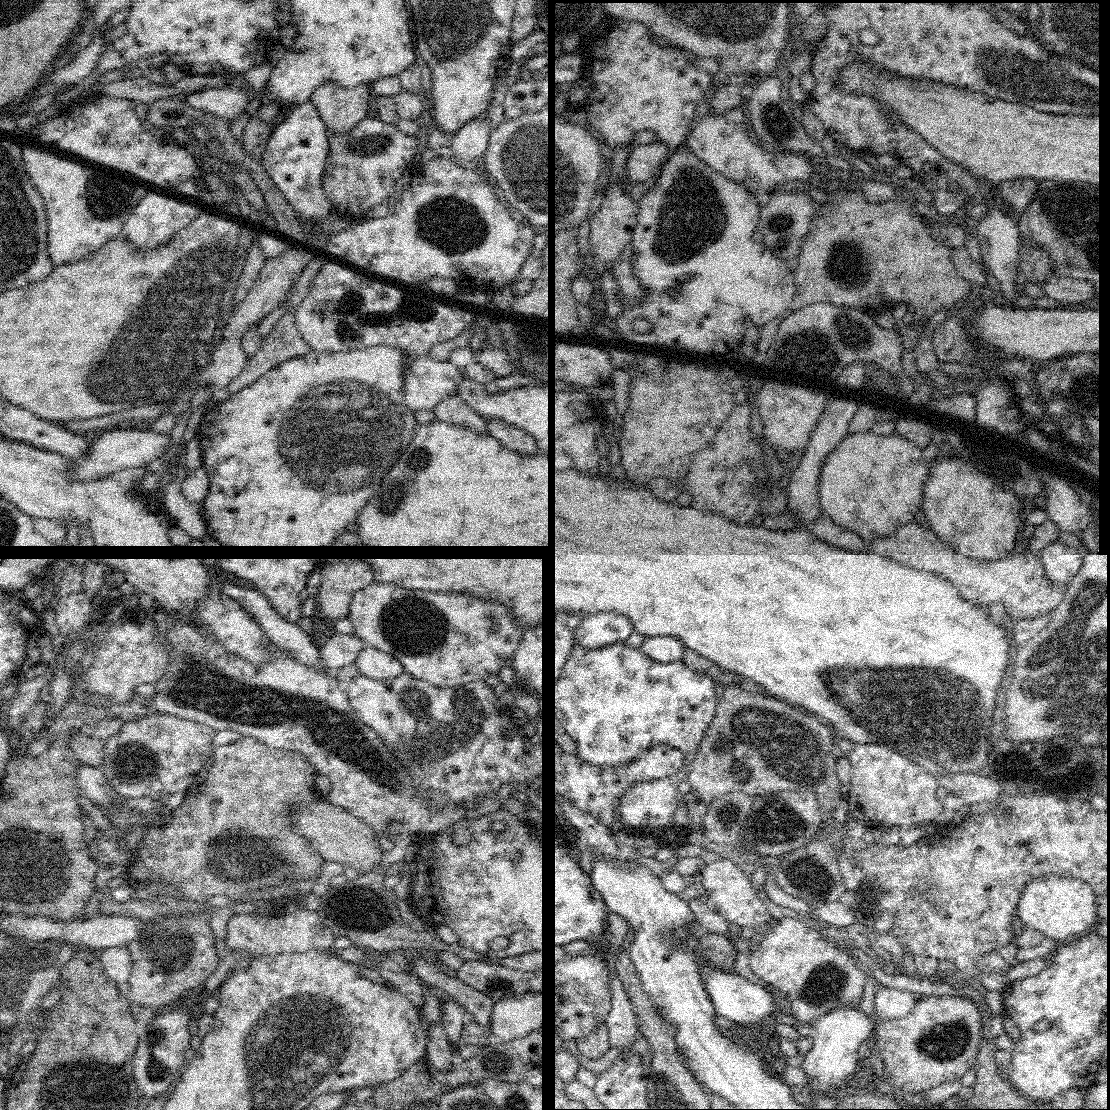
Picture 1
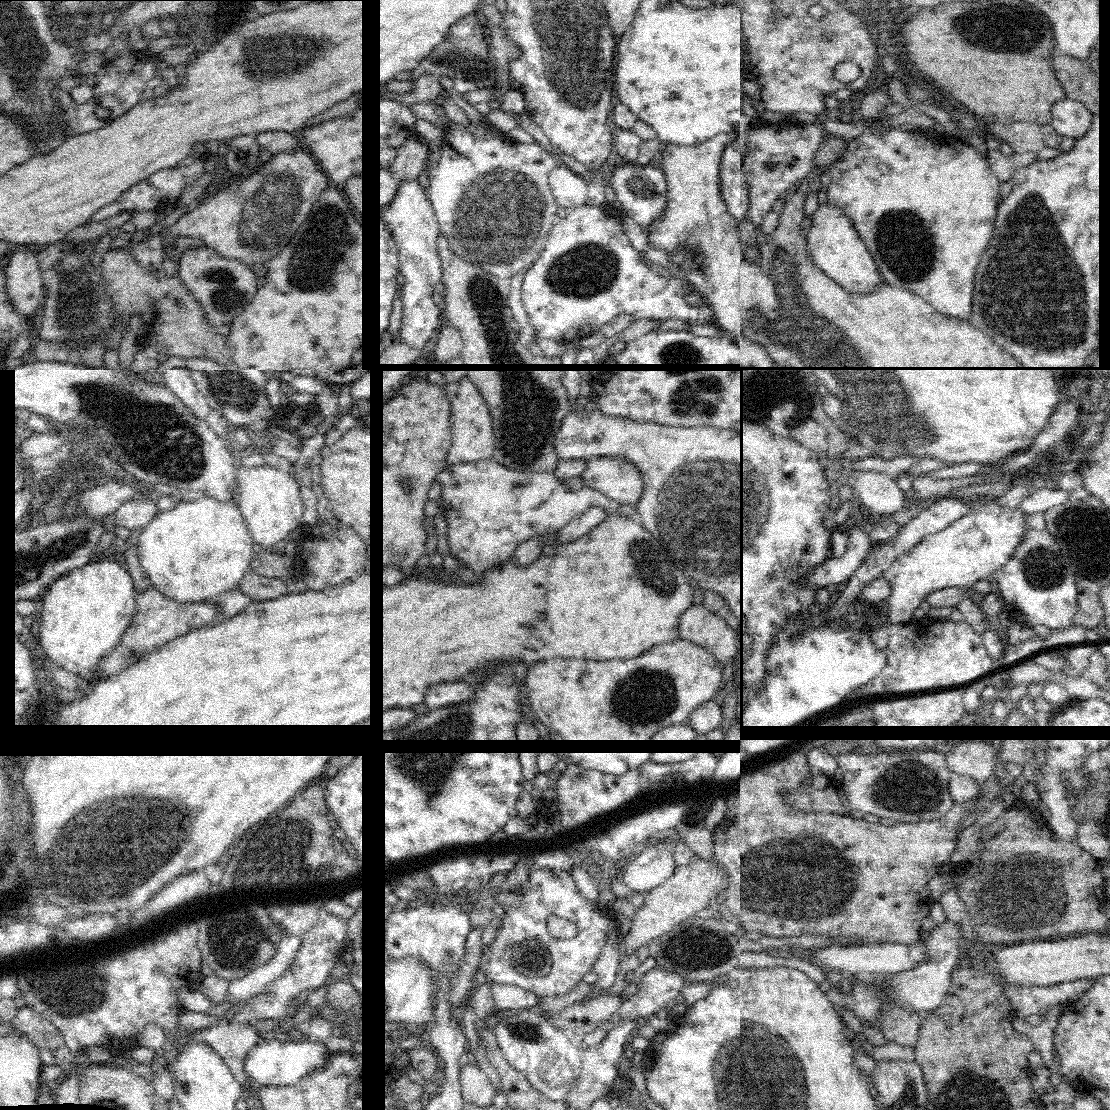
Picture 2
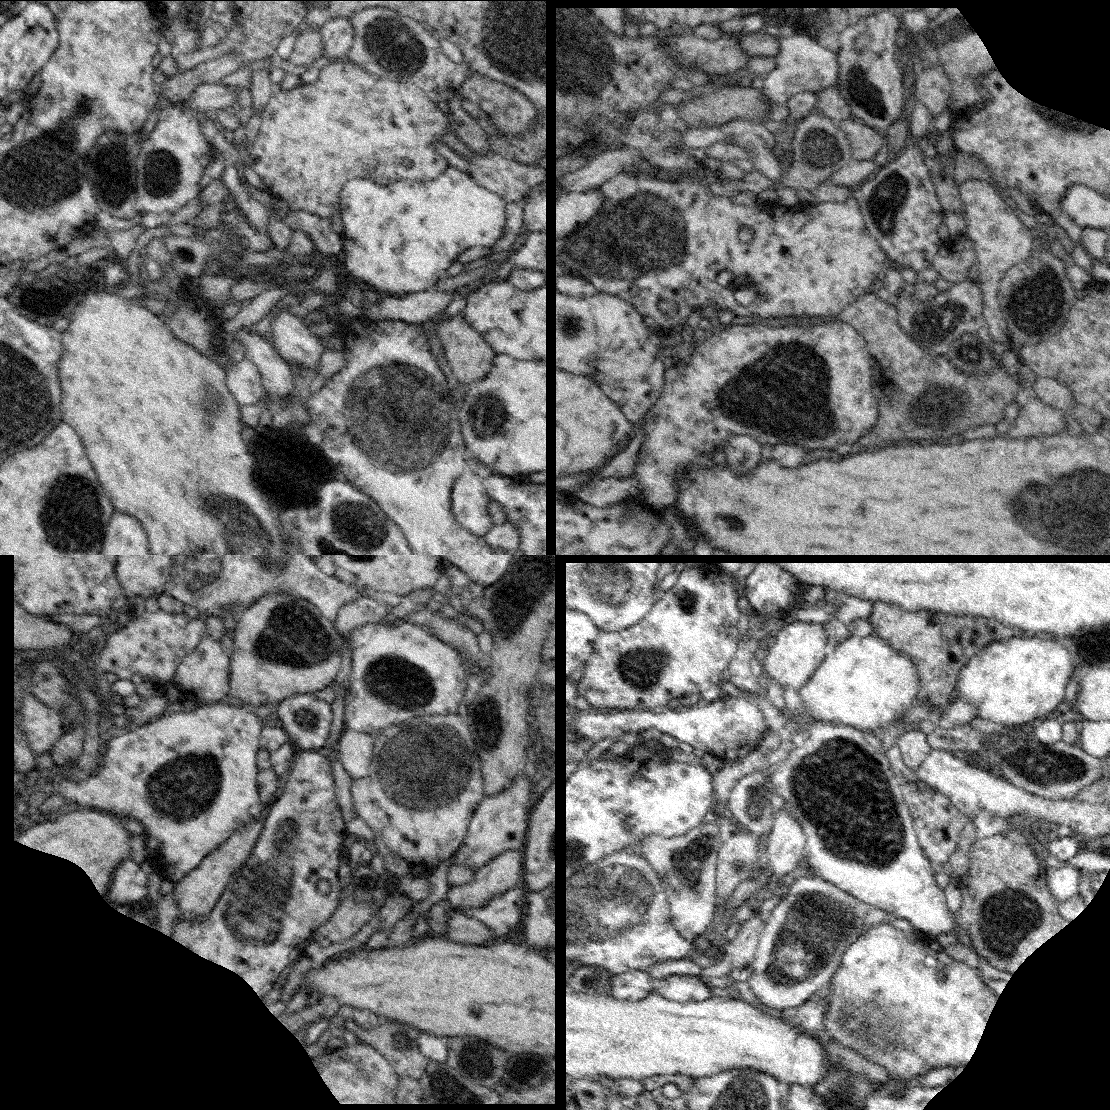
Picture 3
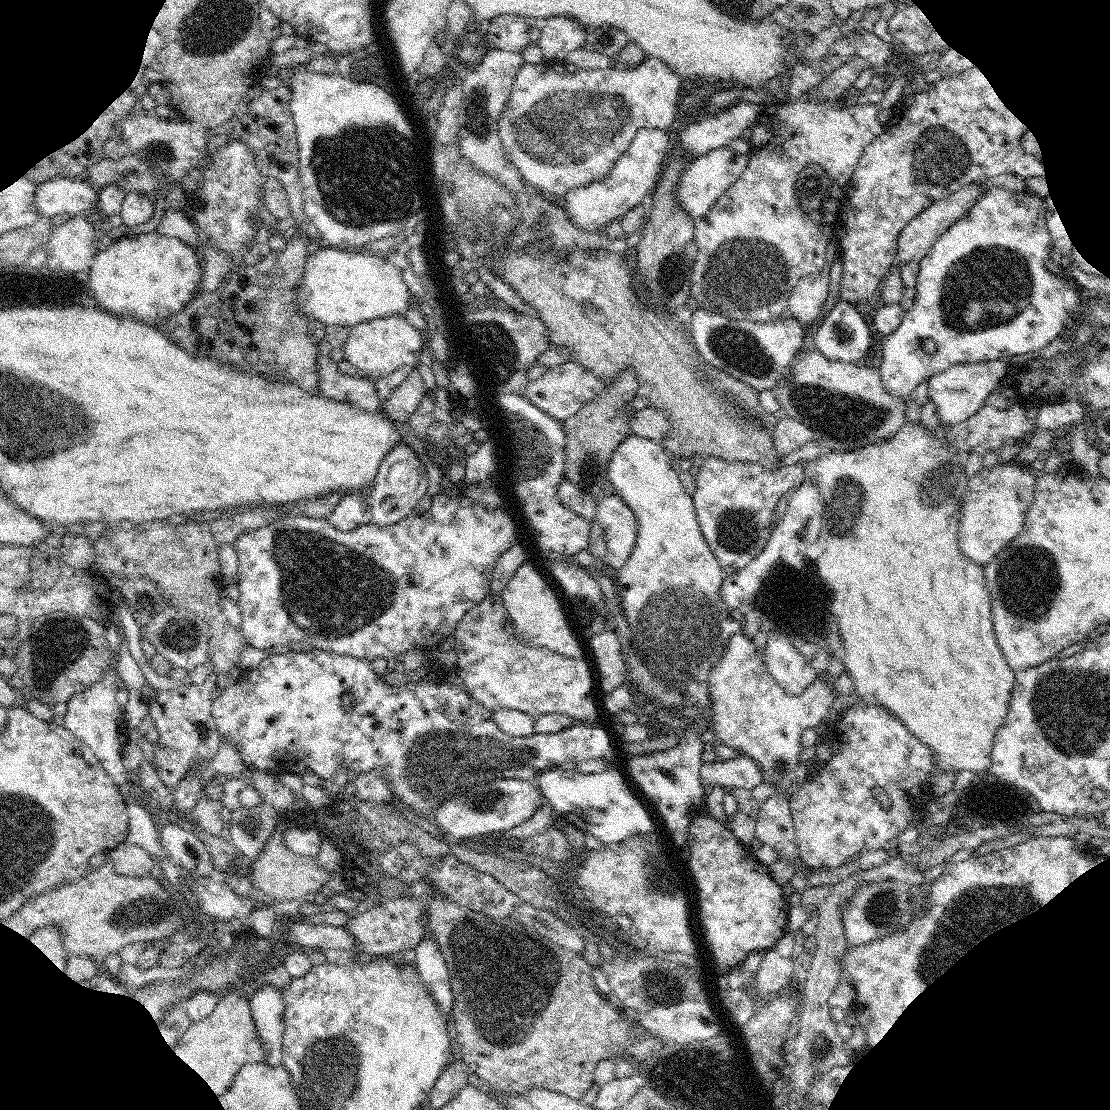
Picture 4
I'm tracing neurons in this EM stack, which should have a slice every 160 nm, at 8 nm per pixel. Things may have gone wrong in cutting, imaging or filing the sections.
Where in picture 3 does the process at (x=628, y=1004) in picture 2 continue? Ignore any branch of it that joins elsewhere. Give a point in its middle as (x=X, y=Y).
(x=516, y=21)

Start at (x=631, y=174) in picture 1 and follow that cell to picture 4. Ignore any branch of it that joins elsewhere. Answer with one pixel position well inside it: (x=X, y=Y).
(x=717, y=131)

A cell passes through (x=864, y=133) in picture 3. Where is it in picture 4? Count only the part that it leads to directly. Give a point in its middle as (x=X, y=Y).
(x=211, y=816)

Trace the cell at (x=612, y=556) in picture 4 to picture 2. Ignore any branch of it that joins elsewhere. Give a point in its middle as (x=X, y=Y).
(x=617, y=477)

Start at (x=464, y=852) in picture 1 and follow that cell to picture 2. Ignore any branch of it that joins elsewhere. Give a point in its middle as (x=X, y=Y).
(x=545, y=895)

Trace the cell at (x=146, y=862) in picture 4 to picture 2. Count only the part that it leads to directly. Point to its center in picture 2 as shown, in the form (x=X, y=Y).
(x=476, y=1087)

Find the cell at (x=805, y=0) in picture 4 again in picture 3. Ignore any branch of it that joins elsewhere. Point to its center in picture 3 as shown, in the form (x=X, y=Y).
(x=396, y=1041)

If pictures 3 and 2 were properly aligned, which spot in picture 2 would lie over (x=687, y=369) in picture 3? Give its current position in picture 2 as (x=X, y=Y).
(x=522, y=725)

